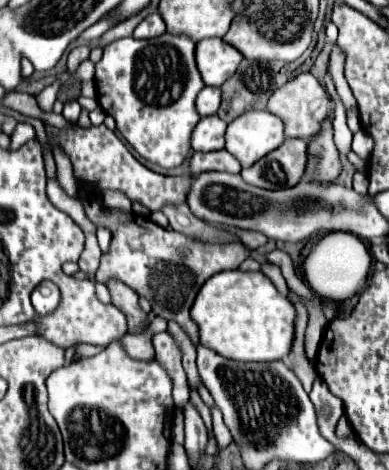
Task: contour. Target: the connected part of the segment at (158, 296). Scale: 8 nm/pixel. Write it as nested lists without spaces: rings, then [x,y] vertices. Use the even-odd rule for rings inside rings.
[[[80,195],[86,215],[98,225],[106,225],[112,231],[110,249],[100,259],[100,269],[96,271],[96,281],[104,283],[108,277],[116,277],[122,283],[134,287],[140,297],[146,297],[152,305],[156,317],[166,321],[176,321],[186,335],[190,337],[192,345],[198,343],[198,329],[196,323],[190,319],[190,307],[196,299],[198,289],[204,285],[206,279],[220,271],[238,269],[244,259],[250,257],[250,251],[240,243],[230,245],[208,245],[176,231],[162,229],[152,221],[144,221],[142,215],[136,213],[122,213],[116,209],[102,209],[96,199]]]

